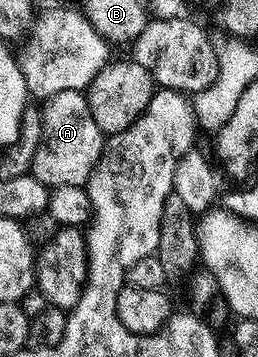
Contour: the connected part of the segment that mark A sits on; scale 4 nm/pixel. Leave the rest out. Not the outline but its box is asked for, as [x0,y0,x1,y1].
[29,90,105,189]

